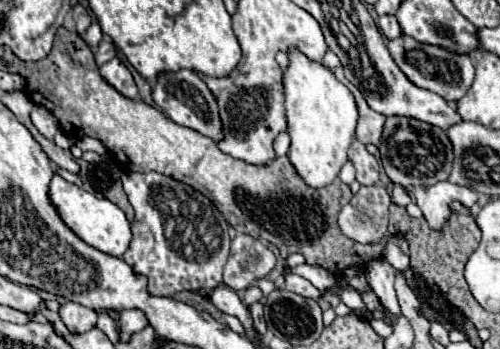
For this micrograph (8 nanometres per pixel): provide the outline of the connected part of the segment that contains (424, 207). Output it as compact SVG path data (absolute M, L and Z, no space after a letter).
M439 182L431 188L415 188L413 194L423 218L435 232L443 232L443 226L451 216L453 202L461 202L465 208L473 208L477 204L475 192L471 192L467 186L457 186L451 182Z

